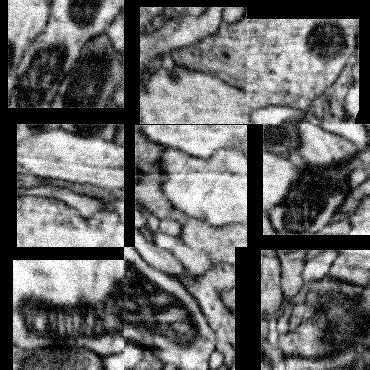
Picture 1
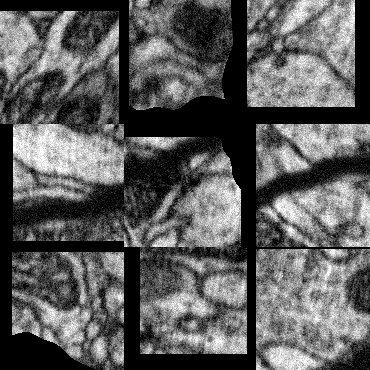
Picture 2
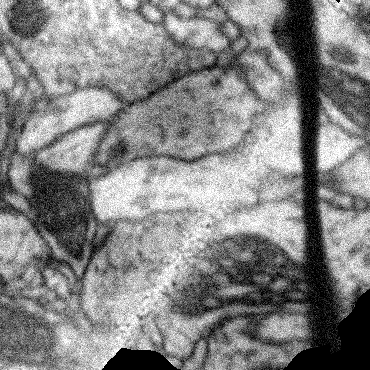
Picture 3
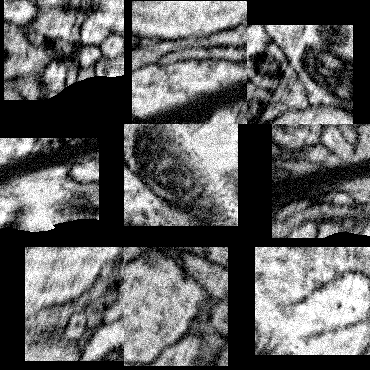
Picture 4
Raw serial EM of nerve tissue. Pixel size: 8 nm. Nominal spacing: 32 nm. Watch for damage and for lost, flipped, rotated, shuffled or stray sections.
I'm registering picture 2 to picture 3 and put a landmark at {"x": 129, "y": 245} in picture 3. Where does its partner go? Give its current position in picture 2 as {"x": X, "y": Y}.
{"x": 329, "y": 199}

